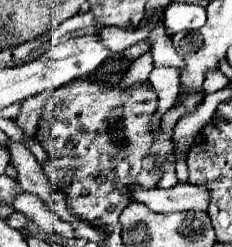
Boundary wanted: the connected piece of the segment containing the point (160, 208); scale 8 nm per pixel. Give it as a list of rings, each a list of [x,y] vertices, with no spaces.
[[[175,185],[173,189],[151,189],[135,191],[135,201],[145,203],[151,211],[157,213],[177,213],[177,211],[197,211],[197,209],[207,209],[211,195],[207,187],[197,187],[197,185]]]

